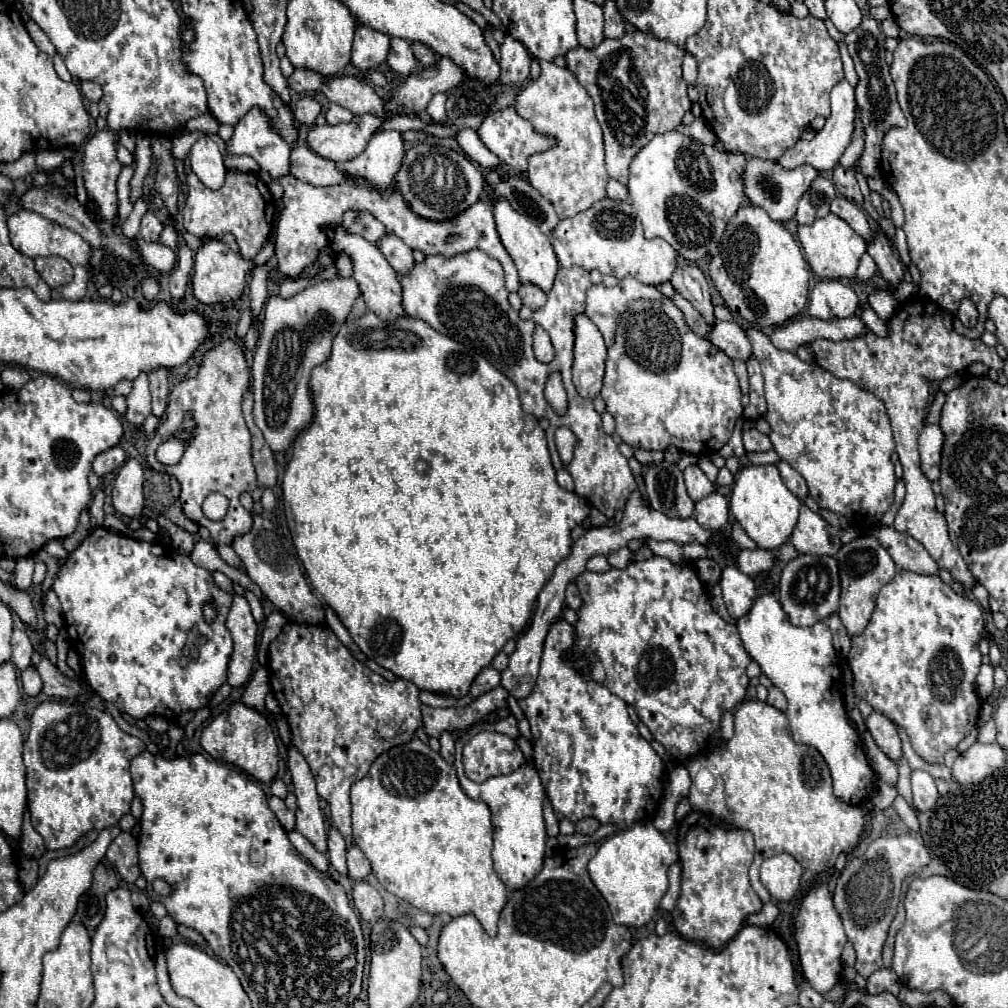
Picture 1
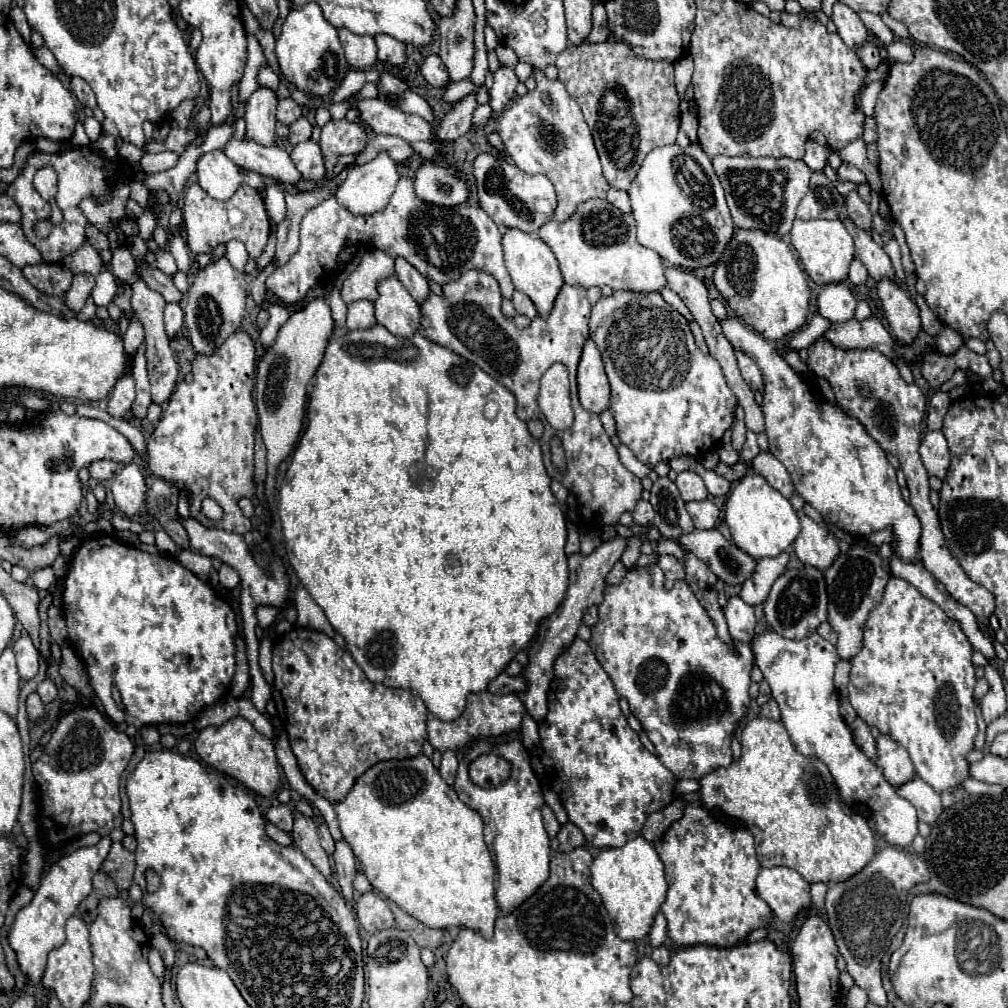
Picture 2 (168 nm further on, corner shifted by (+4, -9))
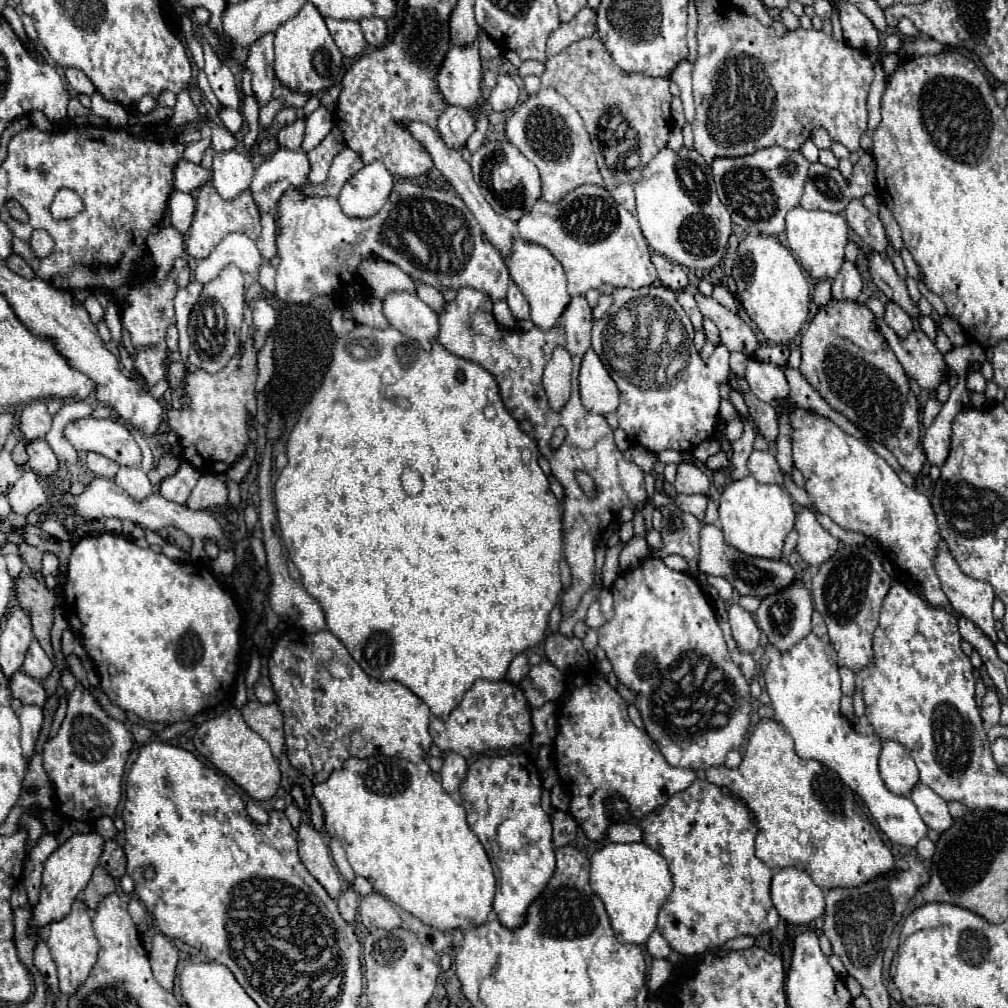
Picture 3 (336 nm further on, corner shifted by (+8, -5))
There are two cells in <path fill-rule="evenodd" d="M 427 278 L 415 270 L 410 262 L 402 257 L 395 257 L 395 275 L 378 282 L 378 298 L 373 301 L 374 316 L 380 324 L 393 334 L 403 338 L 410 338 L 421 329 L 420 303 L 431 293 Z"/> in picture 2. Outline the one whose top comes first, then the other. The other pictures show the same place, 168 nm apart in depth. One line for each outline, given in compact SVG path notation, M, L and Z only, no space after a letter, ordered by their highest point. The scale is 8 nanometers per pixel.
M395 257L395 276L417 304L423 302L431 293L427 278L402 257Z
M395 275L378 282L377 292L378 298L373 301L377 324L393 336L403 338L410 338L421 329L420 304L412 299Z

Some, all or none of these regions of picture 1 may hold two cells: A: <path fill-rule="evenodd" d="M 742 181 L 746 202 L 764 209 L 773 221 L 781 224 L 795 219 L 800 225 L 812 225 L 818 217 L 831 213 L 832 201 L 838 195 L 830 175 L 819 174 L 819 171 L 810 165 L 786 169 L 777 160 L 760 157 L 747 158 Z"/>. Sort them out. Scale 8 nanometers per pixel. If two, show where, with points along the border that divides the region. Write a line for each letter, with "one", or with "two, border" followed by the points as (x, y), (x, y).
A: two, border (819, 174), (799, 198), (795, 218)

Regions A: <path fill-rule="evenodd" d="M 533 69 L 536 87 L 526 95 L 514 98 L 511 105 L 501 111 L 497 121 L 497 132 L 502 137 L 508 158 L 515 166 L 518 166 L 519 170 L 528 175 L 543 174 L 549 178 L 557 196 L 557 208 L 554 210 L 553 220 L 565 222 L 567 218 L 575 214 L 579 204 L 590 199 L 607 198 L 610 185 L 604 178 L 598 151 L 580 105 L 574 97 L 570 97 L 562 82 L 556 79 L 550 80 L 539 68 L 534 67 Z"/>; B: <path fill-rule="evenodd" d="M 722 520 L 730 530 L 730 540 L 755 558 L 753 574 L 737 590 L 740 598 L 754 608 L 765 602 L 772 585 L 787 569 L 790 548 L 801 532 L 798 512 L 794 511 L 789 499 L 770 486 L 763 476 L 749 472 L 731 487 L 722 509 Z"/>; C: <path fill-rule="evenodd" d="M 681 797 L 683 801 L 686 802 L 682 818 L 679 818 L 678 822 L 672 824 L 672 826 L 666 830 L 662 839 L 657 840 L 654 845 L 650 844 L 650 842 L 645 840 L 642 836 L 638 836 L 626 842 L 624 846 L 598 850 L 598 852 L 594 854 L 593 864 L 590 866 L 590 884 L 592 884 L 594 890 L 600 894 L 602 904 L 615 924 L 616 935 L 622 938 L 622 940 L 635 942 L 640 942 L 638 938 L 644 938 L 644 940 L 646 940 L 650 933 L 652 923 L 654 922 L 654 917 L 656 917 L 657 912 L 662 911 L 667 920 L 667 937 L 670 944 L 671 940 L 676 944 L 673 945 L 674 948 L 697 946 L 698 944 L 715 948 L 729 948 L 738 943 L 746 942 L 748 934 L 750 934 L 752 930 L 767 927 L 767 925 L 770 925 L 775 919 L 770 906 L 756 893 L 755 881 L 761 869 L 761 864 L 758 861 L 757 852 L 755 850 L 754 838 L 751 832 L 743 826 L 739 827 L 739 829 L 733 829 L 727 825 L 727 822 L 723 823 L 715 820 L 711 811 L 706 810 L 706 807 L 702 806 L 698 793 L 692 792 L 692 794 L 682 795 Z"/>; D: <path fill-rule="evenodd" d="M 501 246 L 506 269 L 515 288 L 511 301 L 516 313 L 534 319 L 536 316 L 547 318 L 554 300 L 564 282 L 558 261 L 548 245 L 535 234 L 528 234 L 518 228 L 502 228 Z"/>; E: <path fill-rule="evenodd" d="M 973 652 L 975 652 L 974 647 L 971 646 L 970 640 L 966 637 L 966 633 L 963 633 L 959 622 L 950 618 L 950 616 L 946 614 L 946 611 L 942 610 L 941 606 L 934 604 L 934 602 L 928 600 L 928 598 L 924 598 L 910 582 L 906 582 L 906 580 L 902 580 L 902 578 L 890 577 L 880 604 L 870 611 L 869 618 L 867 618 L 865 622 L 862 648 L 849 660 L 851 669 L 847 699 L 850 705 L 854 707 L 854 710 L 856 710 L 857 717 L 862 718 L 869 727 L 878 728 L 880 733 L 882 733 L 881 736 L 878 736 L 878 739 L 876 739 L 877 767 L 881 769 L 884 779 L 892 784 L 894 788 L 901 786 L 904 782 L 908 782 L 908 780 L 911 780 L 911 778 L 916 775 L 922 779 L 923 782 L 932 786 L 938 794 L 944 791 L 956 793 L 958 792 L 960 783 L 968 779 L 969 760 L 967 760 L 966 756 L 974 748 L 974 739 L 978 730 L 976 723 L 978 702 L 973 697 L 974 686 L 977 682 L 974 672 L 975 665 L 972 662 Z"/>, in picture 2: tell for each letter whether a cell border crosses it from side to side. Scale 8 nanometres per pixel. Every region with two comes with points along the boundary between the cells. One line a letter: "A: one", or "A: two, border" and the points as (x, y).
A: one
B: two, border (789, 550), (787, 549), (778, 555), (757, 557), (755, 559)
C: two, border (653, 845), (664, 867), (664, 878), (667, 884), (666, 895), (660, 907), (661, 910)
D: two, border (515, 291), (521, 291), (533, 303), (538, 315)
E: two, border (882, 734), (888, 735), (904, 748), (909, 755), (915, 774)

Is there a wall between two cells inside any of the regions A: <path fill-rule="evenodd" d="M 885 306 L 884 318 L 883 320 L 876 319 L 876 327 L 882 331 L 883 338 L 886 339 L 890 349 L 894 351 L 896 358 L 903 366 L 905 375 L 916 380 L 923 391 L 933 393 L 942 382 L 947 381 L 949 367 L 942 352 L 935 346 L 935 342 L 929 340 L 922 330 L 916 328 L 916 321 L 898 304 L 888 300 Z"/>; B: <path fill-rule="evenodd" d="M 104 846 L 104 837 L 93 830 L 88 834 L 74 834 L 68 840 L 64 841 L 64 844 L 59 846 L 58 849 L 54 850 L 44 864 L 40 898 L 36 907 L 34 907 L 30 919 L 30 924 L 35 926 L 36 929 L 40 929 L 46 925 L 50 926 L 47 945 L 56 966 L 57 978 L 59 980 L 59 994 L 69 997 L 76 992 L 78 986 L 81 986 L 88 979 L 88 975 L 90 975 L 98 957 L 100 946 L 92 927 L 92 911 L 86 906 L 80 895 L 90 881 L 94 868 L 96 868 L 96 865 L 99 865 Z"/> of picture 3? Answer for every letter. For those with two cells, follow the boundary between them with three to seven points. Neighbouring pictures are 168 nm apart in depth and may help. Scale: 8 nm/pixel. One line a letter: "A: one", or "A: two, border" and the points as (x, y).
A: two, border (883, 318), (883, 321), (902, 338), (916, 329)
B: two, border (79, 898), (64, 915), (52, 921), (49, 925)

